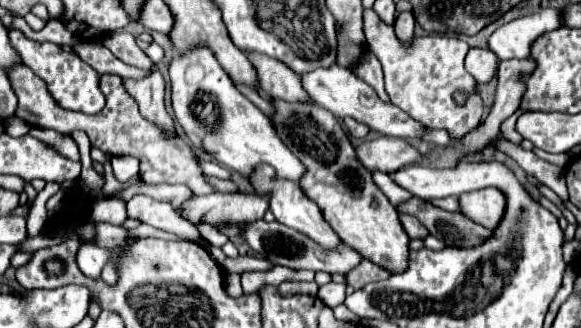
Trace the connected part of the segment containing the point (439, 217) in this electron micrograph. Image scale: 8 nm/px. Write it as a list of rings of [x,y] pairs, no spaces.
[[[411,197],[409,201],[399,203],[397,211],[403,215],[417,217],[429,229],[431,235],[441,237],[447,245],[457,245],[457,247],[477,245],[485,241],[485,237],[489,237],[491,233],[491,229],[485,229],[483,225],[469,221],[465,215],[439,209],[419,197]]]

